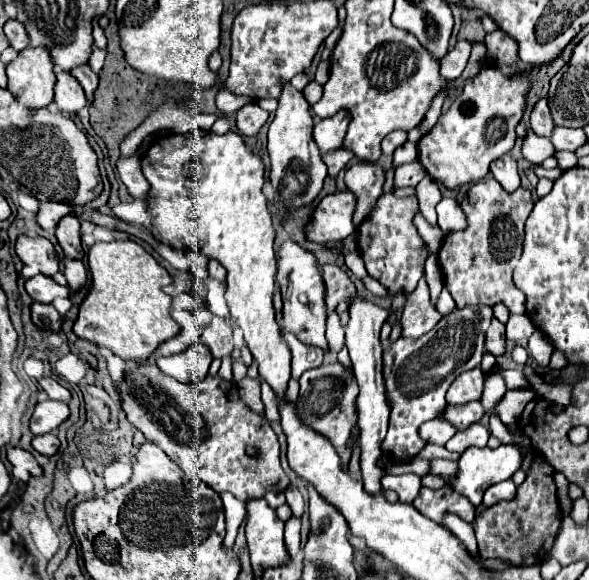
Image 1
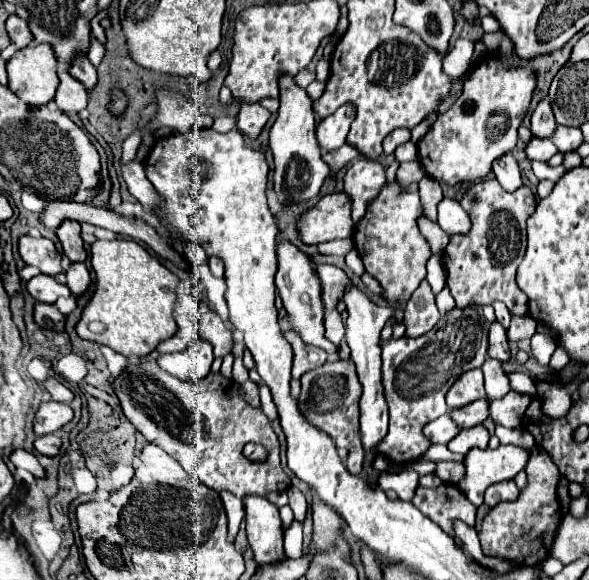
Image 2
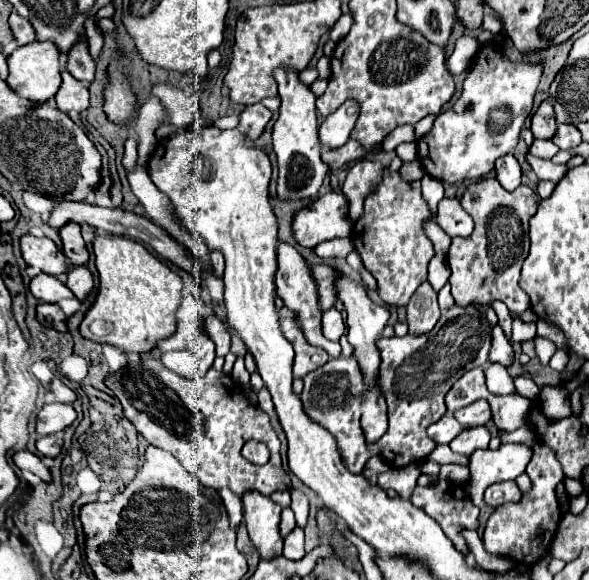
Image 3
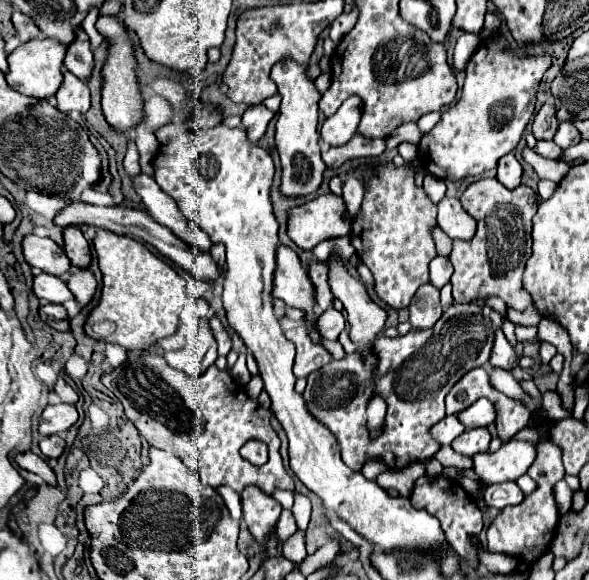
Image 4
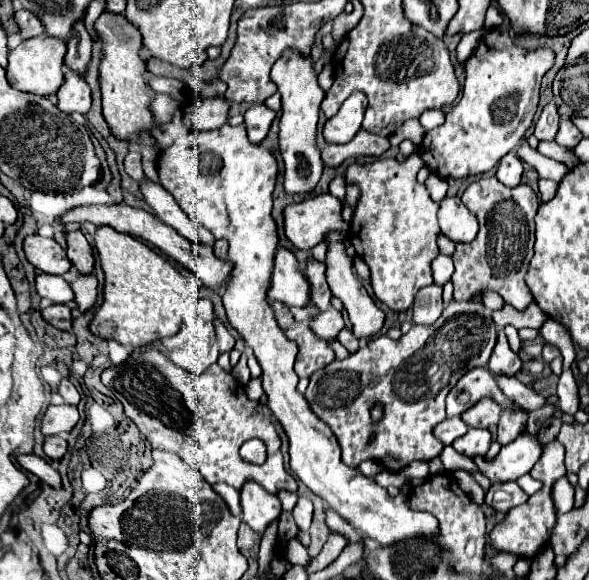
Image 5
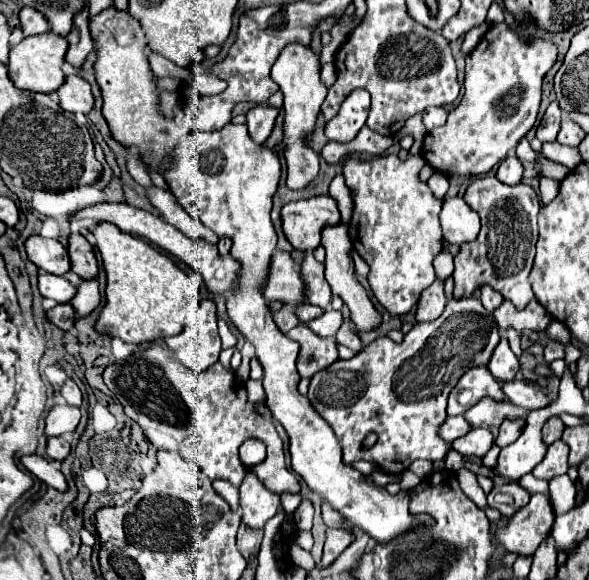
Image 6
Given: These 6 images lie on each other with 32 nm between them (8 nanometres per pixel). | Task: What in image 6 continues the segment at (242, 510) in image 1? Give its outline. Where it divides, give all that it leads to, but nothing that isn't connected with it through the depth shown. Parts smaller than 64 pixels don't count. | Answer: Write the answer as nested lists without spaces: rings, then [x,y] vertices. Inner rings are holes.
[[[216,480],[216,482],[212,482],[212,486],[214,486],[214,490],[232,506],[232,510],[238,510],[240,506],[238,506],[238,488],[236,486],[232,486],[230,482],[226,482],[226,480]]]

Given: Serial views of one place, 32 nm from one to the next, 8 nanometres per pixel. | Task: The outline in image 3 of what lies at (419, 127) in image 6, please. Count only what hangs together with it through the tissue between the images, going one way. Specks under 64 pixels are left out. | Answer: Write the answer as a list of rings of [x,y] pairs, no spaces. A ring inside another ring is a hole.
[[[404,126],[404,128],[396,128],[394,132],[390,132],[390,134],[384,138],[382,148],[384,148],[384,152],[392,152],[398,144],[402,144],[402,142],[414,142],[414,140],[416,140],[416,138],[414,138],[414,126],[412,126],[412,128]]]

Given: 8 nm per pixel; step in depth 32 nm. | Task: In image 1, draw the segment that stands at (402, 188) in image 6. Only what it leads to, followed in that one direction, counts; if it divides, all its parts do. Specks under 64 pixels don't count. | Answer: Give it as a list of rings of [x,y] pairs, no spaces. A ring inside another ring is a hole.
[[[388,192],[378,198],[374,210],[358,226],[358,252],[364,258],[366,270],[372,278],[376,278],[390,290],[390,296],[400,288],[404,288],[406,294],[410,294],[424,274],[424,240],[418,236],[412,224],[412,216],[416,214],[416,210],[416,196],[394,198],[392,192]]]

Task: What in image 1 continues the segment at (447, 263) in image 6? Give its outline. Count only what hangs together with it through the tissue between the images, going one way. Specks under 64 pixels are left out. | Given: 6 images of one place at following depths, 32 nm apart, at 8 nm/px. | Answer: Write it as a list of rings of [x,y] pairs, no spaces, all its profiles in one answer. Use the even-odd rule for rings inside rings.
[[[430,256],[426,260],[426,282],[428,282],[428,288],[430,288],[430,302],[432,306],[436,306],[436,298],[442,290],[442,280],[440,280],[440,268],[436,268],[436,256]]]

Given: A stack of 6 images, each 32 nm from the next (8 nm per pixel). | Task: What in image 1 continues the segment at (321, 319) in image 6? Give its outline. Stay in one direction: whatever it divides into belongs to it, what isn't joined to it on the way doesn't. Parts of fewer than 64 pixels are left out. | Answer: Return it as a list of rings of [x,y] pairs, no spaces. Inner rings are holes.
[[[336,312],[328,314],[326,340],[328,340],[328,354],[330,356],[336,356],[336,352],[344,346],[344,328],[340,326],[340,318]]]

